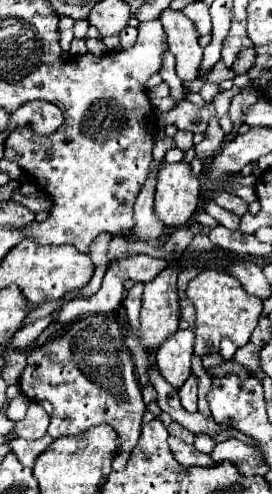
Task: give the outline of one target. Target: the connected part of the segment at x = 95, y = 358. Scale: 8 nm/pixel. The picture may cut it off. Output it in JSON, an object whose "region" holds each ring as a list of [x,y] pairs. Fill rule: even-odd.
{"region":[[[86,314],[70,322],[60,336],[42,346],[26,348],[26,366],[18,380],[20,392],[32,400],[48,400],[54,406],[48,434],[52,438],[78,436],[92,426],[108,424],[118,436],[112,470],[122,470],[130,450],[140,438],[140,420],[146,410],[136,376],[132,352],[124,344],[120,324],[110,314]]]}

